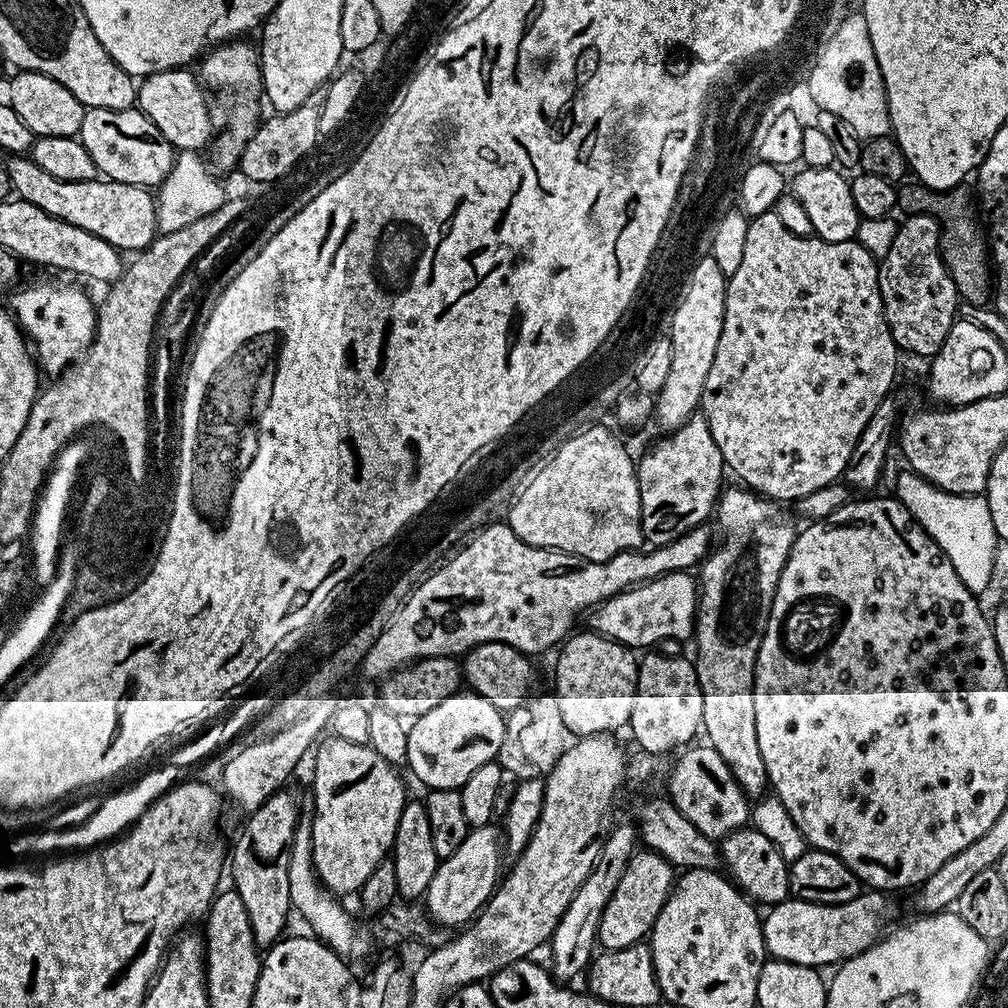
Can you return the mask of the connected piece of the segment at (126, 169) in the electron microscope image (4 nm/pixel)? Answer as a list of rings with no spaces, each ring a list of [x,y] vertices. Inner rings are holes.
[[[133,106],[122,110],[102,110],[101,108],[87,109],[82,118],[82,126],[78,133],[80,145],[90,154],[94,162],[97,173],[103,174],[109,180],[117,180],[123,184],[138,184],[141,186],[158,186],[170,174],[172,161],[174,159],[174,149],[166,138],[160,136],[160,131],[146,118],[139,108]]]

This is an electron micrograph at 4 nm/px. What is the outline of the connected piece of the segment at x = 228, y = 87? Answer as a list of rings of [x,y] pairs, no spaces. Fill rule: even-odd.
[[[237,38],[231,42],[217,44],[211,50],[203,53],[199,61],[200,72],[198,76],[209,89],[224,95],[224,104],[228,113],[224,116],[224,129],[215,133],[211,141],[212,160],[210,164],[217,173],[228,172],[237,167],[243,148],[255,134],[257,125],[262,120],[259,100],[262,100],[262,81],[260,78],[260,57],[257,49],[243,44],[243,39]],[[204,60],[204,61],[203,61]],[[208,84],[209,85],[208,85]],[[220,171],[220,172],[219,172]]]

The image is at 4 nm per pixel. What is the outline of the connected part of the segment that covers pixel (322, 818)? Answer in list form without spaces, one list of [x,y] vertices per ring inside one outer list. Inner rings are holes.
[[[324,738],[315,749],[316,777],[312,788],[316,791],[313,818],[313,866],[324,888],[332,894],[359,893],[360,887],[370,878],[381,860],[389,855],[396,840],[398,818],[406,803],[404,784],[393,765],[366,744],[351,744],[345,740]]]

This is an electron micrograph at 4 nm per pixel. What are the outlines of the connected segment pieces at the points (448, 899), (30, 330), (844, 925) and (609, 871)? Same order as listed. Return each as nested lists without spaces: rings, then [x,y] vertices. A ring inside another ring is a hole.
[[[495,825],[472,828],[458,850],[441,861],[424,895],[424,906],[430,918],[441,927],[467,925],[487,904],[500,882],[500,832]]]
[[[36,280],[11,293],[10,311],[24,333],[39,371],[55,378],[84,355],[96,333],[97,305],[80,288],[60,280]]]
[[[864,890],[858,898],[845,904],[815,904],[805,900],[789,898],[780,904],[771,905],[762,920],[764,930],[764,947],[767,955],[774,960],[785,960],[802,966],[819,969],[820,964],[839,965],[852,956],[862,954],[867,948],[881,939],[885,931],[884,923],[892,916],[892,904],[885,893],[880,890]]]
[[[617,823],[609,832],[595,866],[590,870],[586,882],[578,886],[578,894],[574,894],[570,906],[566,906],[566,914],[562,914],[554,930],[550,941],[550,949],[552,948],[550,968],[557,981],[572,982],[568,980],[574,979],[579,972],[581,975],[594,959],[592,947],[595,949],[598,944],[596,935],[598,934],[598,922],[602,918],[602,910],[606,910],[606,902],[610,902],[610,894],[614,894],[615,888],[618,887],[628,860],[632,857],[638,844],[637,829],[631,823],[629,824]]]

